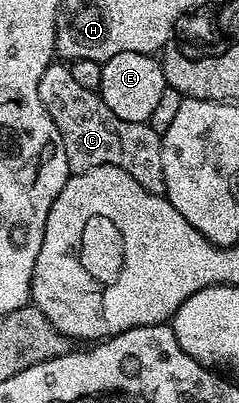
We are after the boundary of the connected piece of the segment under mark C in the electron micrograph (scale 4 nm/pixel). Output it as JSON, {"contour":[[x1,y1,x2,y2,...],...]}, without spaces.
{"contour":[[50,64,43,72,43,76,39,80,39,100,43,100,43,108,51,116,55,128,59,128,63,148,67,152,70,171,73,174,82,174,85,170,96,166,118,166,126,170,135,180,139,180,139,184,143,184,143,188,147,188,153,194,161,194,165,188,161,135,155,133,152,126,144,122,128,122,115,116,115,112,111,112,111,108,107,108,107,104,103,104,98,91,81,87,75,81,75,76,71,76,68,65,57,65]]}

